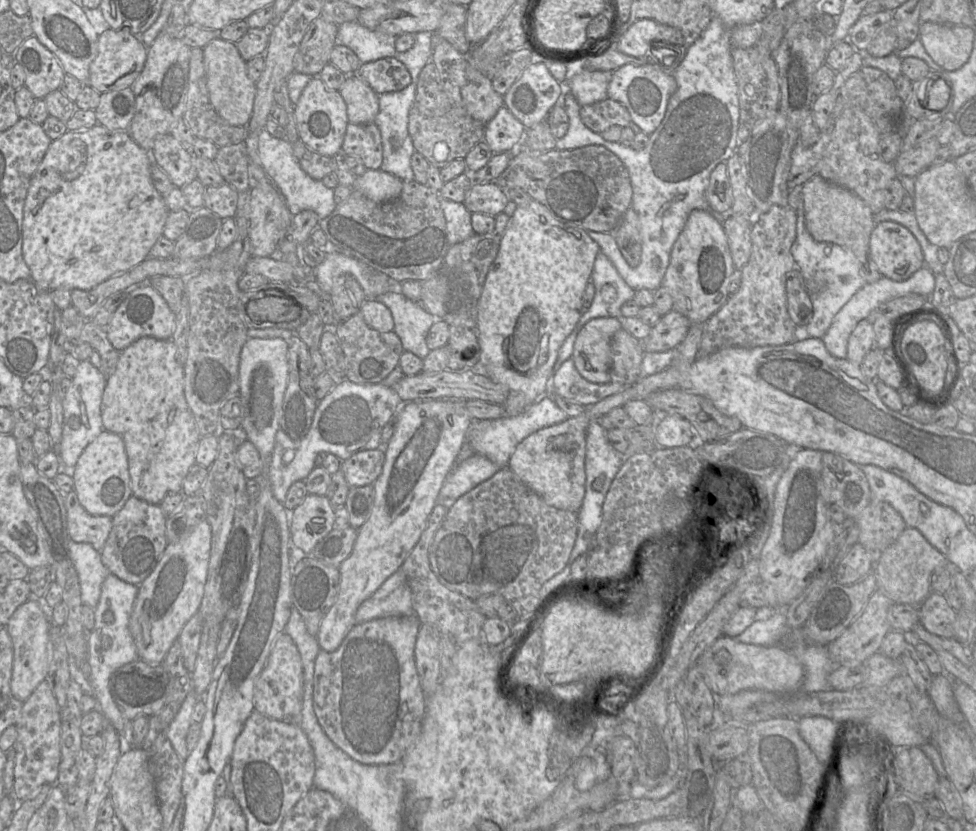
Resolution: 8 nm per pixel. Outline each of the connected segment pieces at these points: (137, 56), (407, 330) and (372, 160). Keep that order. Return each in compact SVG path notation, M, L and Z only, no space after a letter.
M109 27L98 29L96 57L90 65L88 84L99 93L121 90L131 87L144 68L147 49L141 41L141 36L135 36L128 31L113 30Z
M388 292L376 297L375 300L390 310L394 321L393 332L401 340L403 350L423 360L430 352L426 345L427 333L439 318L402 293Z
M375 122L348 123L342 145L342 155L358 155L366 169L380 169L383 162L382 137Z

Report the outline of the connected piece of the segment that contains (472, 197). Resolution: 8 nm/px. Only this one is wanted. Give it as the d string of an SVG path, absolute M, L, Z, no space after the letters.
M495 183L475 184L468 190L463 204L470 213L496 217L504 212L508 198Z

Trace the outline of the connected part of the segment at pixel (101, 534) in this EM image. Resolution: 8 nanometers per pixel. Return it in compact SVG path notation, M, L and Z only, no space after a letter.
M74 490L63 493L63 501L70 539L78 543L88 543L101 552L112 528L113 517L89 514L81 506Z

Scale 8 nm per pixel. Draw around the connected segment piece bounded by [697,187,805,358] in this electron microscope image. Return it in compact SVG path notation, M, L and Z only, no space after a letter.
M795 187L788 193L787 205L774 205L767 212L756 214L751 228L751 255L741 271L741 283L738 290L729 296L726 303L705 323L698 349L699 357L712 355L725 348L756 348L764 346L781 346L798 339L804 328L797 327L791 320L786 306L785 282L787 274L795 268L795 260L791 247L796 239L797 207L800 200L801 187Z

